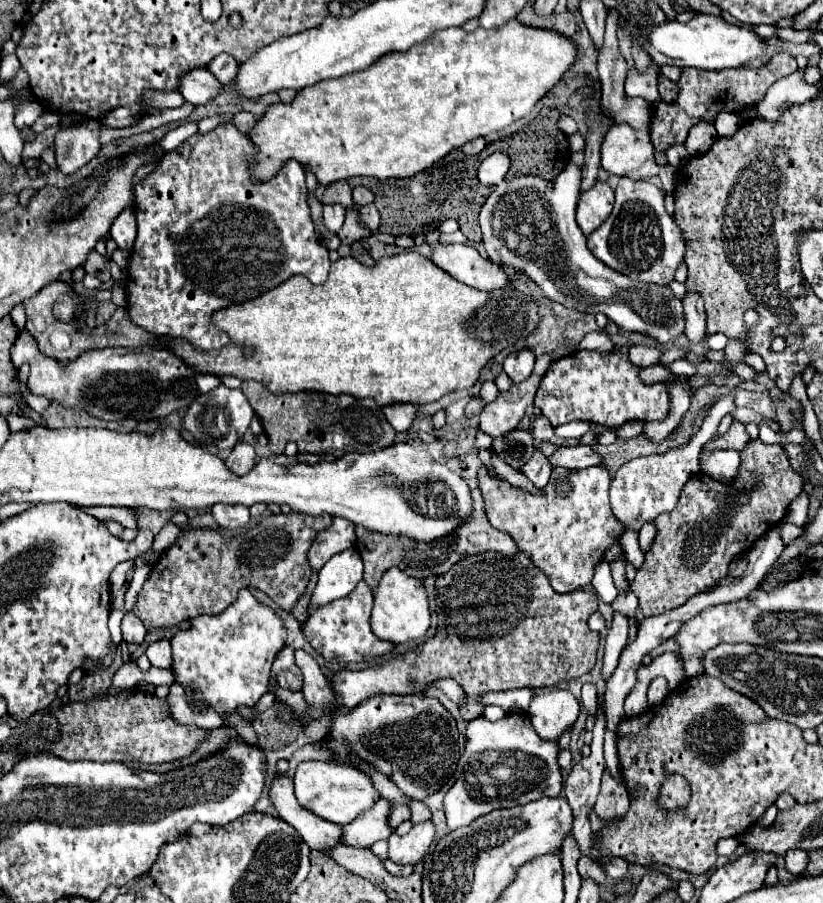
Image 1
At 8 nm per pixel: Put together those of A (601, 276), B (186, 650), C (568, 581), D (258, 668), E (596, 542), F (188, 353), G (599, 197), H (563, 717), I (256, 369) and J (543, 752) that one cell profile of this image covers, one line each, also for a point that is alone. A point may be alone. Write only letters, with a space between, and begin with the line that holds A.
A
B D
C E
F I
G
H
J

